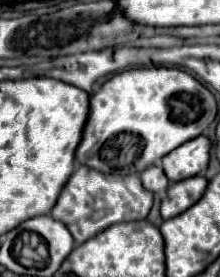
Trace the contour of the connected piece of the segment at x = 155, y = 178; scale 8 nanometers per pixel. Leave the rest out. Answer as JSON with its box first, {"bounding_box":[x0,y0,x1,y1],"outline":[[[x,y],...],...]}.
{"bounding_box":[139,166,169,194],"outline":[[[151,166],[151,168],[143,170],[143,172],[139,174],[139,178],[141,178],[143,188],[147,188],[147,190],[153,192],[153,194],[163,194],[165,188],[167,188],[167,184],[169,184],[169,180],[167,180],[167,176],[163,174],[161,166]]]}

